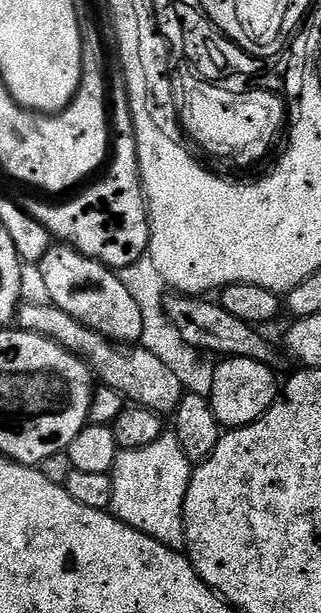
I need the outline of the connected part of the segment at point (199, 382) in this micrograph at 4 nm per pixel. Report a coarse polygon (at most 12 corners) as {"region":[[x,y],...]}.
{"region":[[156,244],[119,276],[144,317],[140,346],[187,393],[209,397],[215,367],[163,310],[172,282]]}

